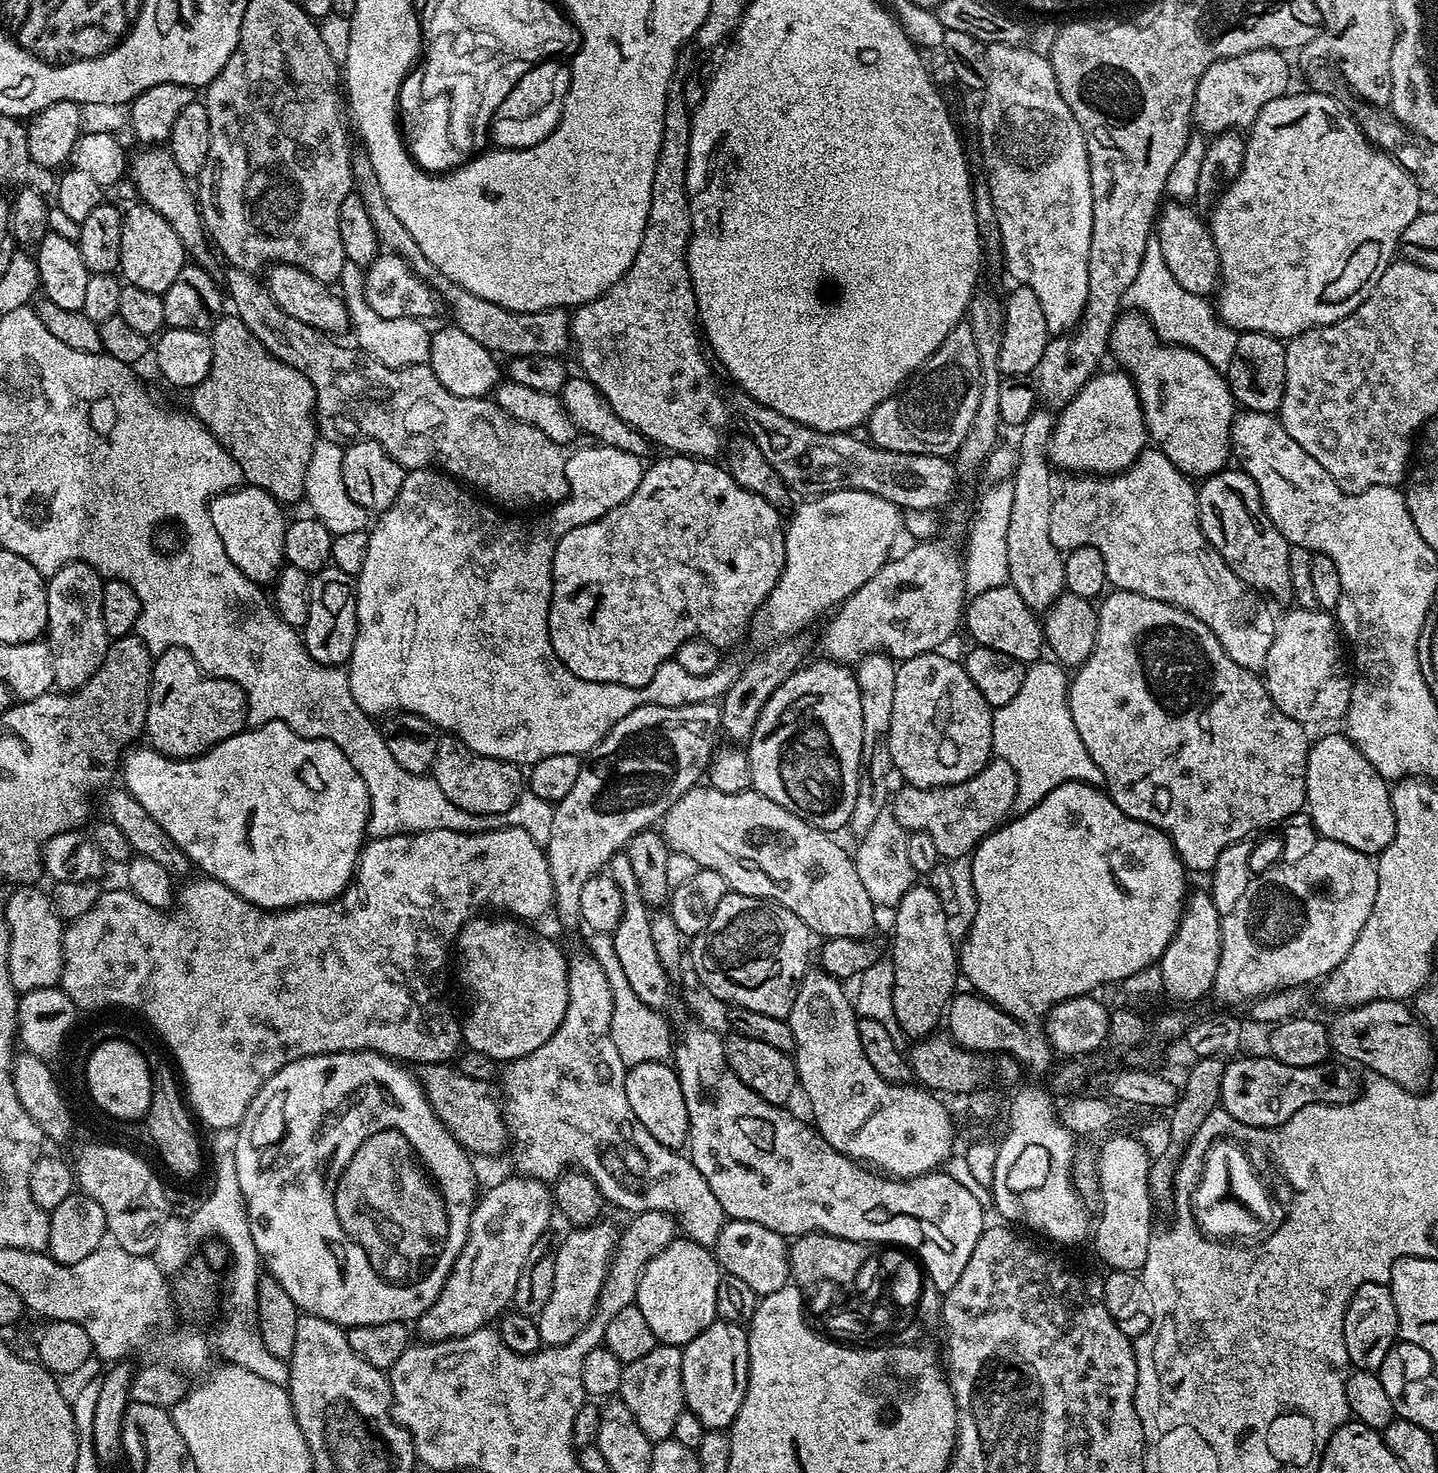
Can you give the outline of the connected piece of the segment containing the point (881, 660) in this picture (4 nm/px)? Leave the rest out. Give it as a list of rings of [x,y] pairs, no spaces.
[[[869,652],[859,660],[854,668],[858,690],[862,698],[862,734],[864,735],[865,754],[862,761],[860,796],[856,799],[850,821],[850,832],[853,832],[856,838],[863,838],[870,830],[870,826],[874,826],[878,816],[890,804],[888,783],[891,782],[892,776],[894,777],[894,765],[888,745],[888,735],[890,734],[890,720],[894,714],[896,669],[897,665],[886,652]]]

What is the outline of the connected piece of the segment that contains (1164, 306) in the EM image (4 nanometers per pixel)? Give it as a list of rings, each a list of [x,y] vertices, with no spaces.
[[[1155,238],[1149,240],[1146,246],[1142,266],[1138,266],[1138,278],[1134,278],[1128,290],[1126,304],[1129,309],[1148,317],[1163,343],[1192,348],[1203,355],[1217,371],[1227,373],[1233,361],[1239,333],[1224,324],[1203,297],[1190,294],[1178,286],[1174,274],[1170,274],[1170,266],[1166,266],[1166,258],[1162,258],[1162,246]]]

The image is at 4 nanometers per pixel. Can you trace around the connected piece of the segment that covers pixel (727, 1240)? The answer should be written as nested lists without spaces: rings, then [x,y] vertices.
[[[729,1219],[721,1224],[720,1232],[716,1235],[714,1255],[727,1275],[742,1278],[742,1282],[746,1282],[757,1297],[762,1297],[789,1283],[789,1249],[789,1241],[774,1230],[758,1226],[758,1222]]]

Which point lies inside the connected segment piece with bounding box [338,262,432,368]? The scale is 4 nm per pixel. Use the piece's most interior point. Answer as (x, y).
(402, 342)

